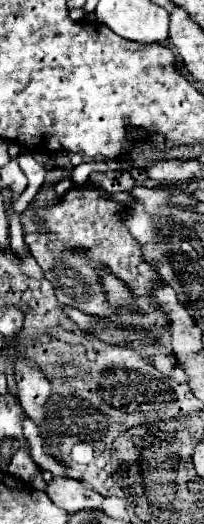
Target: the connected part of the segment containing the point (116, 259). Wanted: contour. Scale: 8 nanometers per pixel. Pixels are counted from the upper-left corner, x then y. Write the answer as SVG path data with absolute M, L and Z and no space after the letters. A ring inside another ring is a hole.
M73 188L51 206L27 208L21 214L25 244L29 246L29 252L37 264L43 268L45 278L53 284L55 296L61 304L115 324L137 326L149 330L155 338L163 338L169 330L169 318L161 310L159 302L153 300L153 286L157 286L159 280L163 282L163 278L151 264L147 264L139 242L125 228L119 216L121 212L121 204L105 198L101 188ZM75 250L85 252L85 256L75 254ZM99 266L109 268L109 272L129 288L135 300L133 306L109 306L105 286L97 272Z

